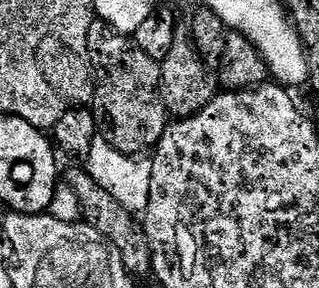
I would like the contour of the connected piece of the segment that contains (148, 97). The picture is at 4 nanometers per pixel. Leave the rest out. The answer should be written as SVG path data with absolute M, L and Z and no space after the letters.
M99 18L92 22L88 49L96 68L108 65L108 69L98 72L98 92L101 97L104 95L104 116L112 127L113 142L124 154L144 154L147 148L155 149L170 123L162 91L161 65L138 47L131 35L116 31Z

